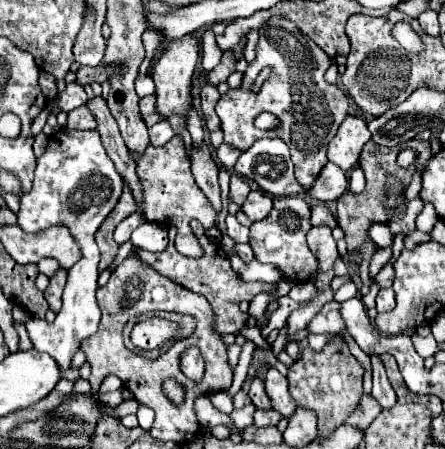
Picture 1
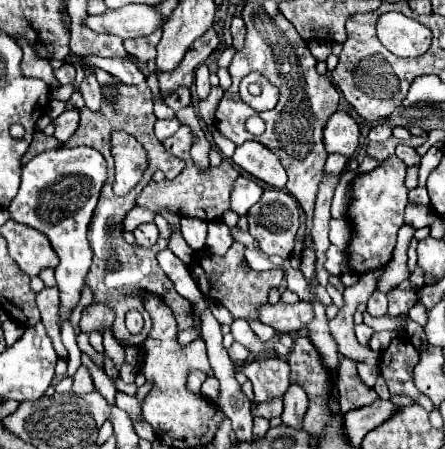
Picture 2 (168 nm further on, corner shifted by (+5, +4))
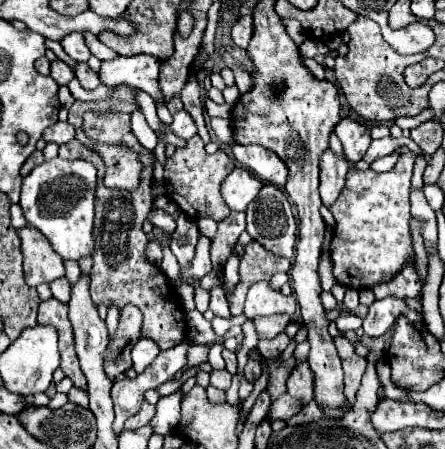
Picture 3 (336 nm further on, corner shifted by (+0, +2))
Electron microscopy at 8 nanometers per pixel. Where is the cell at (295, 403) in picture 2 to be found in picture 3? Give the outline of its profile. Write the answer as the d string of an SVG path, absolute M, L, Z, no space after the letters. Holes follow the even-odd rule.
M302 363L300 367L294 367L290 379L288 379L288 393L300 401L302 405L306 405L312 395L314 395L314 377L312 371L308 367L308 363Z

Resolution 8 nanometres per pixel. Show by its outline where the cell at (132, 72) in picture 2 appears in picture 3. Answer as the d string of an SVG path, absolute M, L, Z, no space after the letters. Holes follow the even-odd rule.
M70 33L70 35L66 35L66 37L62 39L62 47L64 47L64 51L66 51L72 59L76 59L78 63L80 63L80 61L88 61L88 59L92 57L92 53L90 53L90 49L88 49L86 39L84 39L82 33Z

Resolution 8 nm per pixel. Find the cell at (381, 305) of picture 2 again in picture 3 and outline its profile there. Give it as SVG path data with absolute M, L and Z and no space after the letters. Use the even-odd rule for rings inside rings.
M386 297L386 299L380 299L380 301L374 301L370 305L370 311L364 319L364 333L368 337L380 337L384 335L392 323L396 321L398 315L405 315L412 323L422 322L423 316L421 312L417 312L404 305L402 299L396 299L396 297Z

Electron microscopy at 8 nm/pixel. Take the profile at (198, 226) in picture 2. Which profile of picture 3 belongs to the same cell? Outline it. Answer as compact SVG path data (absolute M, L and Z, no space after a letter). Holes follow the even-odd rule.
M200 235L196 245L196 257L192 261L192 267L190 269L182 269L182 279L186 283L192 283L194 279L202 279L204 275L208 275L212 271L212 263L210 263L210 243L210 239Z

